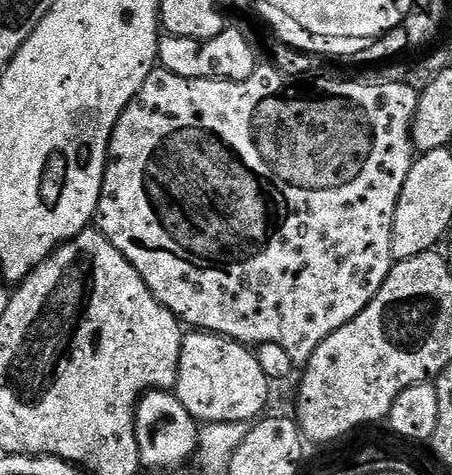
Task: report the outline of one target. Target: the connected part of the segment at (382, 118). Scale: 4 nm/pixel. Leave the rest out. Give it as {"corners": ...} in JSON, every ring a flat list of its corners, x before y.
{"corners":[[263,64,256,65,253,76,244,82,186,78,156,68,149,80,141,84,141,92,129,100,129,108,121,112,113,128,94,221,109,244,113,244,113,248,117,248,117,252,137,268,141,280,145,280,156,300,165,304,180,323,199,332,231,338,248,348,277,344,289,352,292,364,302,368,329,335,349,324,349,320,357,317,371,303,373,296,381,292,381,284,385,284,396,261,393,256,393,216,397,212,397,200,401,200,401,188,405,188,405,180,417,157,411,143,411,125,419,96,420,91,413,89,408,82,372,84,367,80,342,82,339,78,315,78,306,82,303,78,290,78]]}

